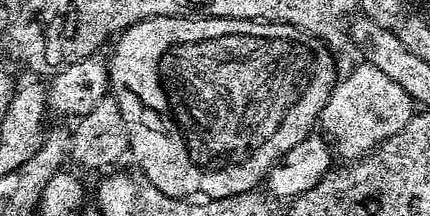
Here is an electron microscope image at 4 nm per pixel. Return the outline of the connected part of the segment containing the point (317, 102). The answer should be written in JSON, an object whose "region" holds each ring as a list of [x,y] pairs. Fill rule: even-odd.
{"region":[[[170,16],[168,18],[148,18],[142,22],[137,22],[134,26],[128,26],[121,31],[119,37],[116,39],[117,47],[113,50],[113,59],[108,59],[107,65],[109,68],[109,81],[114,87],[117,86],[121,90],[129,90],[129,94],[135,101],[141,102],[141,106],[122,105],[121,111],[123,118],[127,120],[127,132],[129,133],[129,148],[131,151],[131,158],[141,165],[141,170],[145,173],[144,181],[155,187],[157,190],[163,192],[168,198],[187,198],[192,199],[194,196],[200,196],[202,199],[208,200],[210,198],[226,198],[227,196],[235,196],[236,194],[248,194],[256,191],[262,185],[266,174],[277,161],[284,156],[285,153],[290,152],[291,148],[299,144],[301,140],[307,135],[314,133],[315,127],[318,125],[323,108],[327,104],[327,100],[331,96],[335,83],[338,81],[339,73],[333,67],[334,51],[330,49],[326,43],[322,42],[320,38],[315,38],[305,30],[300,30],[298,26],[292,26],[286,22],[262,22],[252,18],[210,18],[208,16],[197,16],[201,18],[189,18],[190,16]]]}

